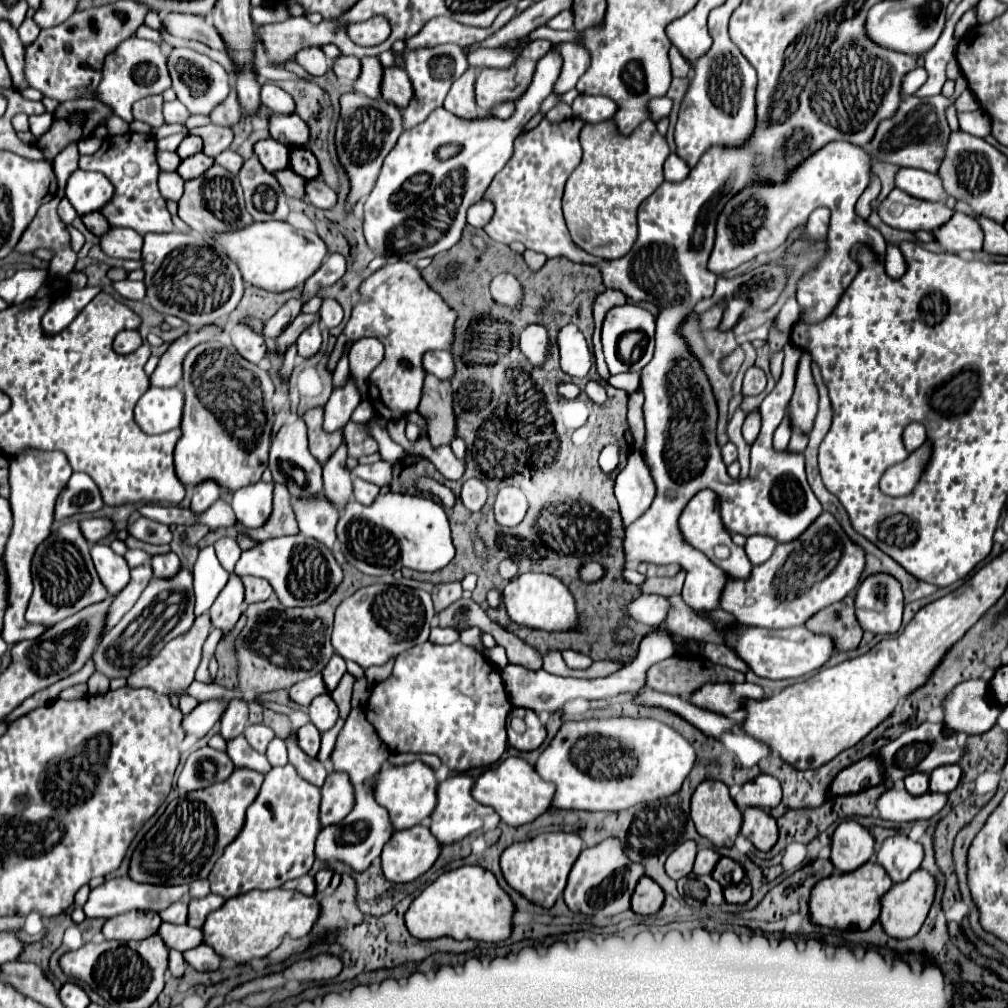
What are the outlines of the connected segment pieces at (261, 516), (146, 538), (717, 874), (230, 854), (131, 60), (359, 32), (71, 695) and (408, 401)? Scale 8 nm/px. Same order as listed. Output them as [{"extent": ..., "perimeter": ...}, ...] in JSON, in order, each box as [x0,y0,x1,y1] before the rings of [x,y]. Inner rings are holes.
[{"extent":[232,481,274,529],"perimeter":[[[258,481],[242,487],[232,497],[232,509],[236,513],[236,519],[246,529],[258,529],[268,521],[272,513],[272,489],[274,483]]]},{"extent":[128,517,172,545],"perimeter":[[[140,517],[134,523],[128,525],[128,535],[144,541],[144,543],[152,543],[152,545],[164,545],[172,541],[172,531],[168,525],[162,525],[158,521],[152,521],[148,517]]]},{"extent":[712,857,744,883],"perimeter":[[[722,857],[722,859],[716,863],[716,867],[714,867],[714,871],[712,871],[712,877],[722,883],[724,875],[730,875],[730,877],[732,877],[732,883],[740,883],[742,877],[744,877],[744,869],[742,869],[736,861],[732,861],[732,859],[728,859],[728,857]]]},{"extent":[210,765,320,899],"perimeter":[[[292,765],[272,767],[254,803],[246,811],[240,835],[226,847],[210,873],[212,893],[232,899],[252,889],[274,889],[306,875],[314,863],[314,843],[320,833],[320,789],[304,783]]]},{"extent":[94,35,170,121],"perimeter":[[[134,35],[122,41],[112,53],[106,55],[102,67],[102,81],[94,93],[96,99],[102,101],[114,115],[122,117],[124,121],[132,121],[132,103],[148,95],[162,93],[168,87],[170,87],[170,79],[168,79],[166,55],[162,53],[160,45],[146,39],[138,39]]]},{"extent":[348,21,390,47],"perimeter":[[[368,21],[368,23],[348,27],[348,35],[354,43],[362,47],[372,47],[382,43],[390,35],[390,25],[378,25],[374,21]]]},{"extent":[58,683,88,699],"perimeter":[[[78,683],[76,687],[68,687],[68,689],[60,691],[58,697],[62,697],[62,699],[80,699],[80,697],[84,697],[86,691],[88,691],[86,683]]]},{"extent":[326,263,456,419],"perimeter":[[[388,263],[384,267],[380,267],[378,271],[374,271],[368,279],[362,281],[360,289],[360,301],[352,307],[352,317],[346,323],[344,331],[340,333],[334,351],[330,353],[328,365],[326,369],[330,373],[334,373],[346,343],[350,341],[358,341],[362,337],[376,337],[378,341],[382,341],[384,345],[384,359],[382,363],[370,373],[370,401],[376,409],[376,413],[384,419],[402,419],[402,415],[408,415],[412,411],[416,411],[418,403],[420,403],[420,395],[422,395],[422,383],[424,383],[424,367],[422,367],[422,355],[424,351],[430,349],[448,349],[448,343],[452,341],[452,327],[456,321],[456,313],[444,303],[444,299],[440,299],[438,293],[434,293],[426,281],[420,277],[420,271],[410,265],[410,263]]]}]

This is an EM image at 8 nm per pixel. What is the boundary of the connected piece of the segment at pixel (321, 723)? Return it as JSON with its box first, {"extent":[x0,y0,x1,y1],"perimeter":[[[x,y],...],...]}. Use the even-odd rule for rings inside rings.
{"extent":[310,693,338,733],"perimeter":[[[328,693],[316,697],[310,703],[310,721],[316,725],[316,729],[320,733],[328,731],[334,727],[334,723],[338,721],[338,707],[332,701],[332,697]]]}

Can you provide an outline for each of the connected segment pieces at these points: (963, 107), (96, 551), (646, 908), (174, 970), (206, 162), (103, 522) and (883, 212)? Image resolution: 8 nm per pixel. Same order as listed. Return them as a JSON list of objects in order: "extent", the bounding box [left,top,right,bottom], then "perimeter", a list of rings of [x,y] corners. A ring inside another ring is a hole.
[{"extent":[954,89,980,111],"perimeter":[[[966,89],[960,97],[958,97],[958,101],[954,103],[960,111],[976,111],[980,105],[978,105],[978,99],[970,93],[970,89]]]},{"extent":[92,545,130,597],"perimeter":[[[92,545],[92,561],[94,567],[98,571],[98,577],[102,581],[102,585],[108,591],[108,597],[118,595],[130,579],[130,569],[124,561],[124,557],[116,555],[108,545]]]},{"extent":[630,877,664,915],"perimeter":[[[640,877],[640,883],[636,885],[632,893],[630,907],[638,915],[652,915],[656,913],[664,903],[664,891],[648,877]]]},{"extent":[170,951,188,977],"perimeter":[[[170,951],[170,973],[174,975],[174,977],[182,977],[184,975],[184,971],[186,971],[186,967],[188,967],[188,963],[184,961],[184,957],[182,957],[182,953],[180,951]]]},{"extent":[176,153,214,181],"perimeter":[[[196,153],[196,155],[188,157],[188,159],[182,159],[182,163],[178,165],[176,171],[180,173],[182,179],[188,181],[188,179],[194,179],[194,175],[202,175],[212,163],[214,163],[212,157],[208,157],[204,153]]]},{"extent":[80,519,114,543],"perimeter":[[[84,519],[80,521],[80,531],[88,543],[96,543],[98,539],[106,537],[114,531],[114,525],[108,519]]]},{"extent":[878,189,954,233],"perimeter":[[[894,189],[882,203],[878,203],[878,213],[886,225],[914,233],[920,229],[940,229],[944,223],[950,221],[954,209],[946,207],[944,203],[920,201],[900,189]]]}]

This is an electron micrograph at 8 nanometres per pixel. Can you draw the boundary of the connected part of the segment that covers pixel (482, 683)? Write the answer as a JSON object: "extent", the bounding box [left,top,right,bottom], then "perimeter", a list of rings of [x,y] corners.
{"extent":[366,641,512,773],"perimeter":[[[426,641],[400,653],[396,657],[392,675],[372,687],[366,717],[392,753],[432,753],[438,755],[442,765],[446,765],[450,771],[462,773],[468,769],[488,767],[502,757],[508,745],[506,717],[510,709],[512,703],[506,697],[498,667],[494,667],[482,653],[464,645],[462,641],[450,645]]]}

